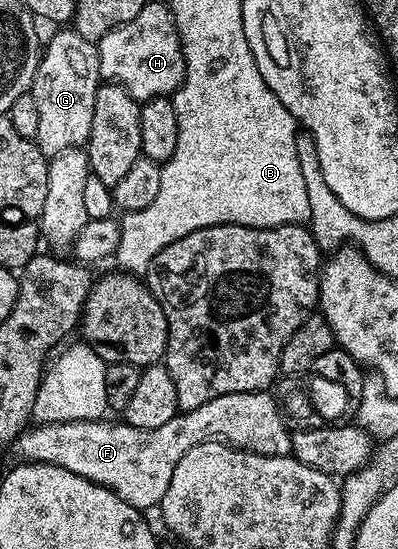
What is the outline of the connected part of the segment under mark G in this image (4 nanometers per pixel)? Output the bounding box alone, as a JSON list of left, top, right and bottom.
[28,30,102,158]

